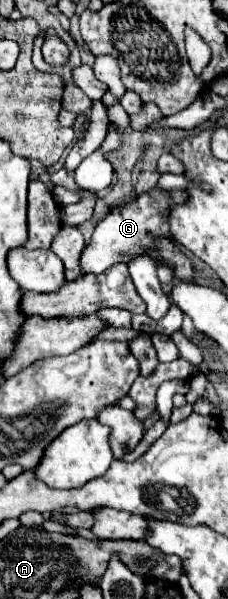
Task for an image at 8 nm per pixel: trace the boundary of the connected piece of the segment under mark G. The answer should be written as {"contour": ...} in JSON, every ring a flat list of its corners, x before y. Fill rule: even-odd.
{"contour":[[152,189,148,193,138,195,134,201,114,209,106,219,102,219,94,233,90,243,84,247,82,255,80,255,80,267,84,273,102,273,106,271,110,265,122,261,126,263,126,257,130,257,130,253,146,253,148,247,152,247,154,237,168,237,168,209,172,203,182,203,186,201,186,191,178,189,178,191,162,191,162,189]]}

